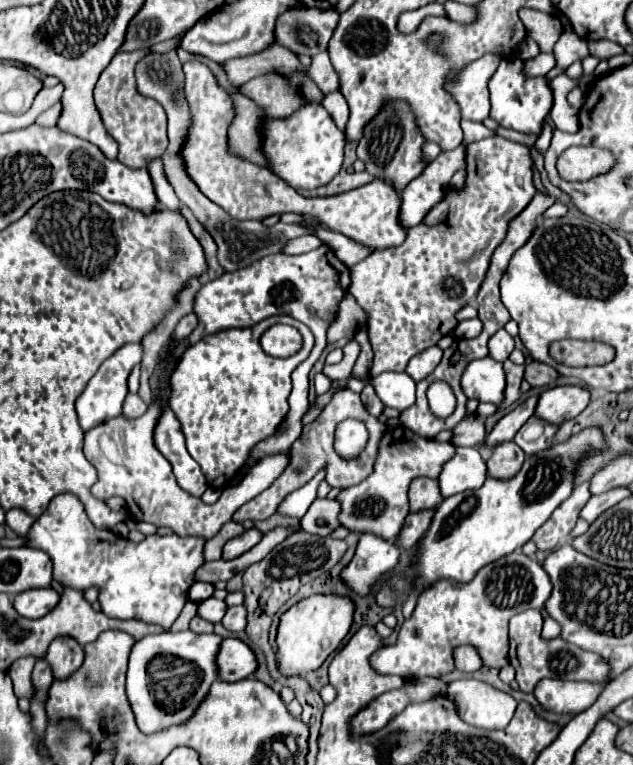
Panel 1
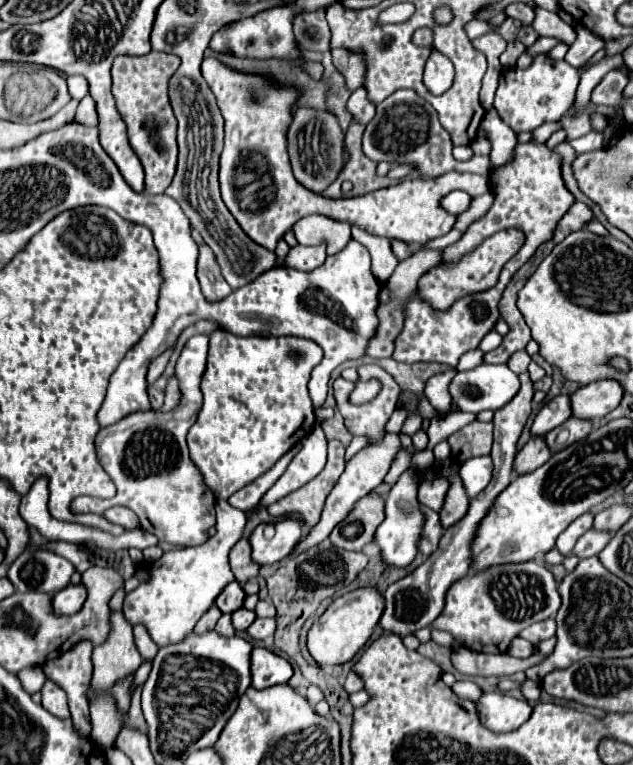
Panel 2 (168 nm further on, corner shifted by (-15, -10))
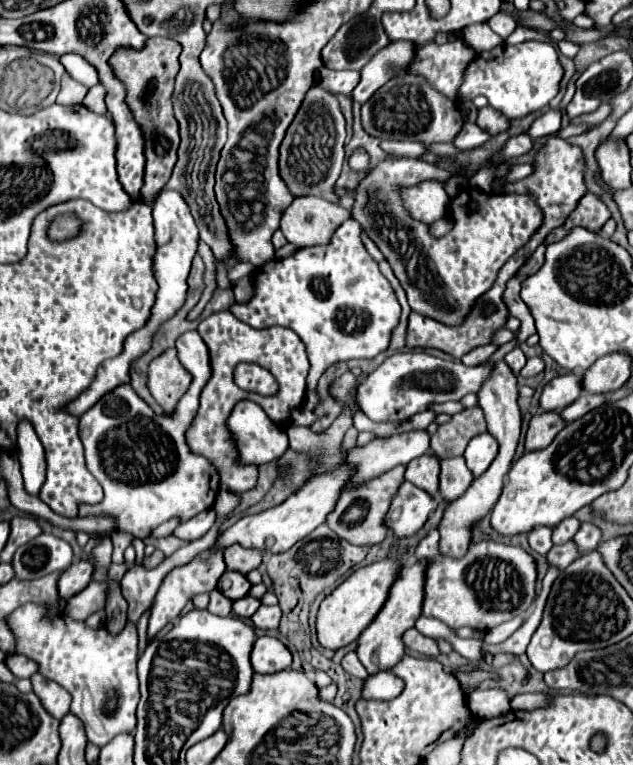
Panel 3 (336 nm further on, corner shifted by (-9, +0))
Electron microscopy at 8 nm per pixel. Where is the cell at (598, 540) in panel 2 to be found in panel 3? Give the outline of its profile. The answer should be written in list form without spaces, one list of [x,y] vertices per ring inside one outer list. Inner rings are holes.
[[[567,542],[563,546],[553,546],[547,552],[547,564],[549,566],[555,566],[557,570],[565,570],[577,556],[579,556],[577,546],[573,542]]]

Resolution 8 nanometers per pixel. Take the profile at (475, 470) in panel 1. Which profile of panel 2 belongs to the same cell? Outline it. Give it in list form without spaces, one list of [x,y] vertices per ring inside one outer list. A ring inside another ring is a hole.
[[[489,456],[469,458],[467,462],[461,464],[459,476],[463,480],[463,486],[469,498],[475,498],[491,482],[491,470],[493,470],[493,464]]]

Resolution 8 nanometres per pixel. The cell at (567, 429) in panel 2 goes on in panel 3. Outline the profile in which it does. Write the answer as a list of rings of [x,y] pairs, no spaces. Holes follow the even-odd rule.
[[[583,390],[581,396],[561,412],[561,416],[565,416],[567,422],[573,422],[573,420],[585,416],[589,410],[601,406],[603,402],[605,402],[605,396],[603,394],[589,394],[589,392]]]

